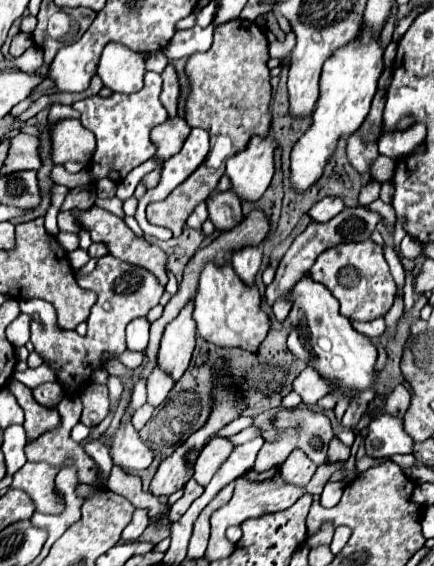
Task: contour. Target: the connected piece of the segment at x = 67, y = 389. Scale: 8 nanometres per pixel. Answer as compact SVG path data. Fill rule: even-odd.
M111 254L103 256L97 260L95 270L85 276L79 278L81 288L89 288L93 292L97 292L97 302L91 308L89 320L87 320L87 334L79 336L75 330L63 330L57 326L57 312L53 310L53 306L45 300L21 300L21 310L25 314L31 314L31 342L35 346L35 352L43 358L43 364L53 368L59 384L63 386L63 392L69 394L77 394L93 376L93 372L97 372L99 368L103 368L105 364L105 352L113 352L113 354L121 354L125 352L127 344L125 344L125 326L139 316L147 316L147 312L159 304L159 298L163 294L163 286L159 286L157 278L139 268L139 266L131 266L121 262L119 258L113 258Z

